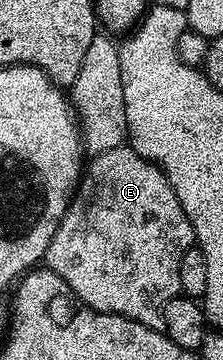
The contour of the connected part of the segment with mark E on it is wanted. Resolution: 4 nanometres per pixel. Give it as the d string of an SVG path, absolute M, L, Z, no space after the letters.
M129 147L104 151L89 158L85 166L82 179L74 191L74 198L70 200L70 206L66 209L64 219L60 219L60 227L56 227L56 235L52 235L52 243L48 243L48 251L44 258L45 268L51 269L88 307L92 307L98 313L115 313L121 317L132 319L136 323L144 323L149 329L164 330L164 307L173 297L182 293L180 287L180 259L184 259L186 252L195 244L194 228L184 215L184 207L180 207L180 199L176 199L176 191L172 191L172 183L168 183L166 173L154 164L153 161L136 155L136 151Z

